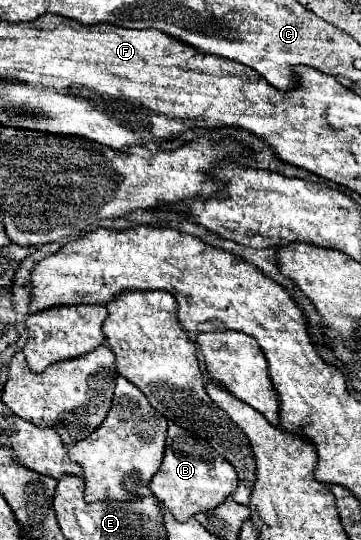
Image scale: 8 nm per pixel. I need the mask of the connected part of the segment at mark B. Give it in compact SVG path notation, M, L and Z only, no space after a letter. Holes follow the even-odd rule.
M174 423L168 427L164 459L162 459L158 473L150 481L150 491L154 493L154 497L178 521L186 521L200 511L210 511L210 509L218 507L238 487L238 475L222 455L218 455L208 443L204 449L202 441L196 443L196 441L184 439L184 437L186 437L186 431L182 427L174 425ZM180 441L190 441L190 443L180 443ZM188 445L192 445L192 447L188 447Z

